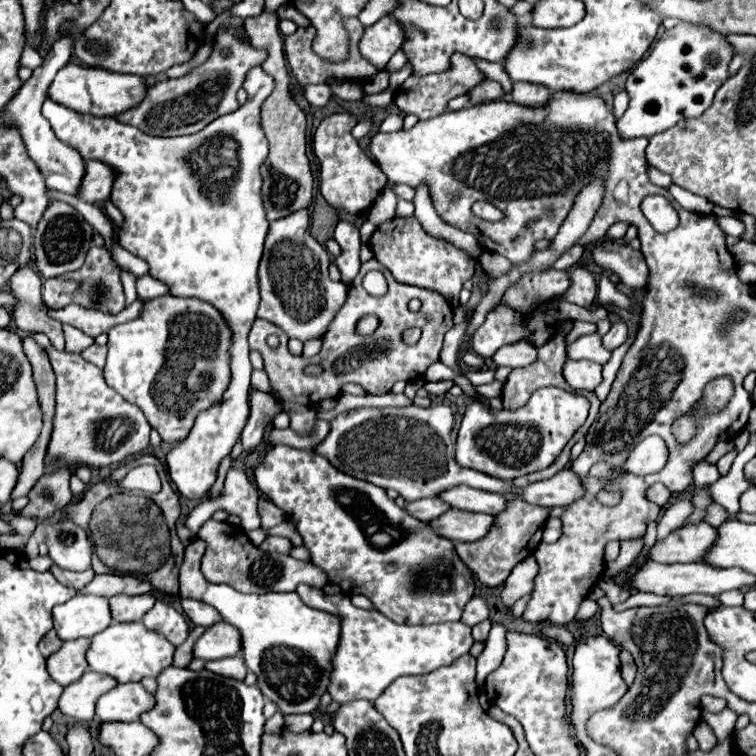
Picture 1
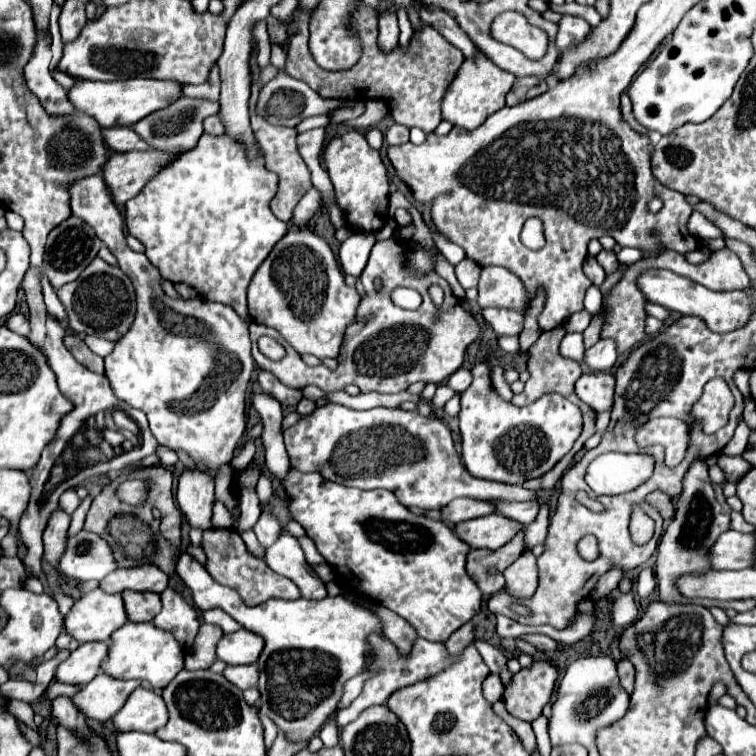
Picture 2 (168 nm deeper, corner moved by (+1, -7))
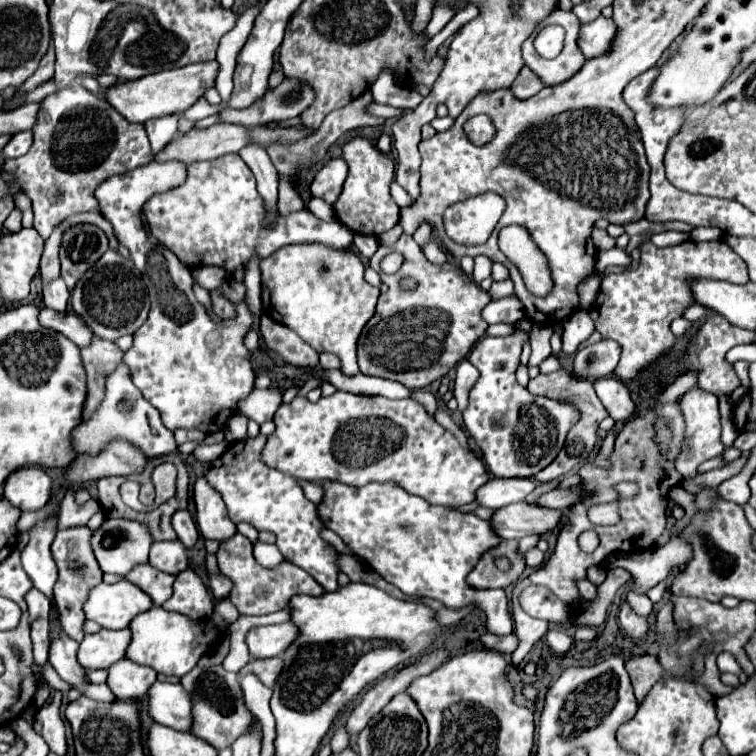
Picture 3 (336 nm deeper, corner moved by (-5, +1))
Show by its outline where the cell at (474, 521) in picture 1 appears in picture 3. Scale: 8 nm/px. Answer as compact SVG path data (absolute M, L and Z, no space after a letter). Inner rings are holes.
M517 502L505 506L493 514L493 530L503 540L519 540L527 534L545 534L555 528L559 518L563 516L561 510L545 510L537 504Z

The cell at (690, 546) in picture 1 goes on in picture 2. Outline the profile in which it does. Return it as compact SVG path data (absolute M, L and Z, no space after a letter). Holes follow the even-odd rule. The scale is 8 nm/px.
M727 530L711 548L711 564L715 570L741 570L755 562L755 534Z

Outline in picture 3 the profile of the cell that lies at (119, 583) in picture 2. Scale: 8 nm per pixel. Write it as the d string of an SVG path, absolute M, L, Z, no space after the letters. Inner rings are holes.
M155 542L149 552L149 564L161 572L177 576L187 568L187 548L179 542Z

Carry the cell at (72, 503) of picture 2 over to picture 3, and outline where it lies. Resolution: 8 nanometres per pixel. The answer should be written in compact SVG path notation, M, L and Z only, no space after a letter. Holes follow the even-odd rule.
M67 490L65 498L61 500L61 510L59 510L59 530L61 528L69 528L69 526L85 526L87 520L99 510L99 502L97 500L89 500L87 504L79 506L75 502L75 492Z

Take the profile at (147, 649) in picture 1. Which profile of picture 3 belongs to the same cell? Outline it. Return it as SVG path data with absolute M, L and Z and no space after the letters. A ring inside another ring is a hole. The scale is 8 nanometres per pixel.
M157 606L143 614L137 614L137 618L133 618L133 622L129 624L129 630L131 644L127 646L125 658L141 666L151 666L155 672L179 678L187 674L197 664L197 660L211 648L211 644L219 640L219 632L211 626L209 620L193 622L177 612L167 612Z

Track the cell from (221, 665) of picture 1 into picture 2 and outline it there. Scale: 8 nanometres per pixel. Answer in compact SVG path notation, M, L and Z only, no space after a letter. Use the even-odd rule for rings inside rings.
M249 664L249 666L227 666L223 676L239 686L241 690L247 690L247 688L255 688L257 686L257 680L259 680L259 668L255 664Z

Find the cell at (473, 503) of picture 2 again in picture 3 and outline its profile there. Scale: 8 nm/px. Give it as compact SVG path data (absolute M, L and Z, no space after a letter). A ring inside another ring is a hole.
M491 478L485 486L477 488L475 492L475 502L481 508L491 508L499 510L503 506L523 502L527 494L535 490L533 480L525 478Z

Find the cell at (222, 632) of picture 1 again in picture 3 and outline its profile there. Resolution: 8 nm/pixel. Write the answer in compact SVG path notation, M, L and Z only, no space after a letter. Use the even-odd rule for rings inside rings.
M293 622L285 624L273 624L273 626L261 626L261 628L251 628L247 632L247 646L251 652L251 658L269 658L269 656L279 656L281 650L289 646L297 638L297 628Z

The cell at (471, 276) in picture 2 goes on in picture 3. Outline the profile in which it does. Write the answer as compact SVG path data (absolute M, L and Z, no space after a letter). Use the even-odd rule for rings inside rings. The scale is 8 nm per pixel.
M475 256L475 266L473 266L473 280L479 284L481 280L489 278L491 274L491 260L487 256Z

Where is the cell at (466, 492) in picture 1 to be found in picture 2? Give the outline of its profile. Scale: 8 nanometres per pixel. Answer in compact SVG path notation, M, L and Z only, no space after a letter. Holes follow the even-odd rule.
M495 502L495 506L499 514L505 514L525 526L531 524L539 512L539 502Z

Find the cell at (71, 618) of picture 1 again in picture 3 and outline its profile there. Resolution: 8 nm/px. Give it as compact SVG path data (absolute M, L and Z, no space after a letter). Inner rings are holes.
M121 580L117 584L101 582L101 586L95 586L89 592L83 604L85 618L97 622L101 628L107 630L127 628L137 614L149 608L149 596L145 596L145 592L141 592L129 580Z

